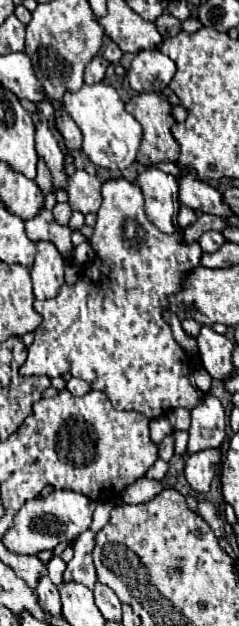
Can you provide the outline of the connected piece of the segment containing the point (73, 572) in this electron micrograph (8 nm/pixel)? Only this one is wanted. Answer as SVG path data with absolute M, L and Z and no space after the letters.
M91 530L79 535L79 539L73 545L75 555L67 563L67 569L63 573L63 583L75 581L75 583L81 583L89 589L95 585L97 575L95 575L95 567L93 567L93 545L95 545L95 541L93 541L93 532Z

